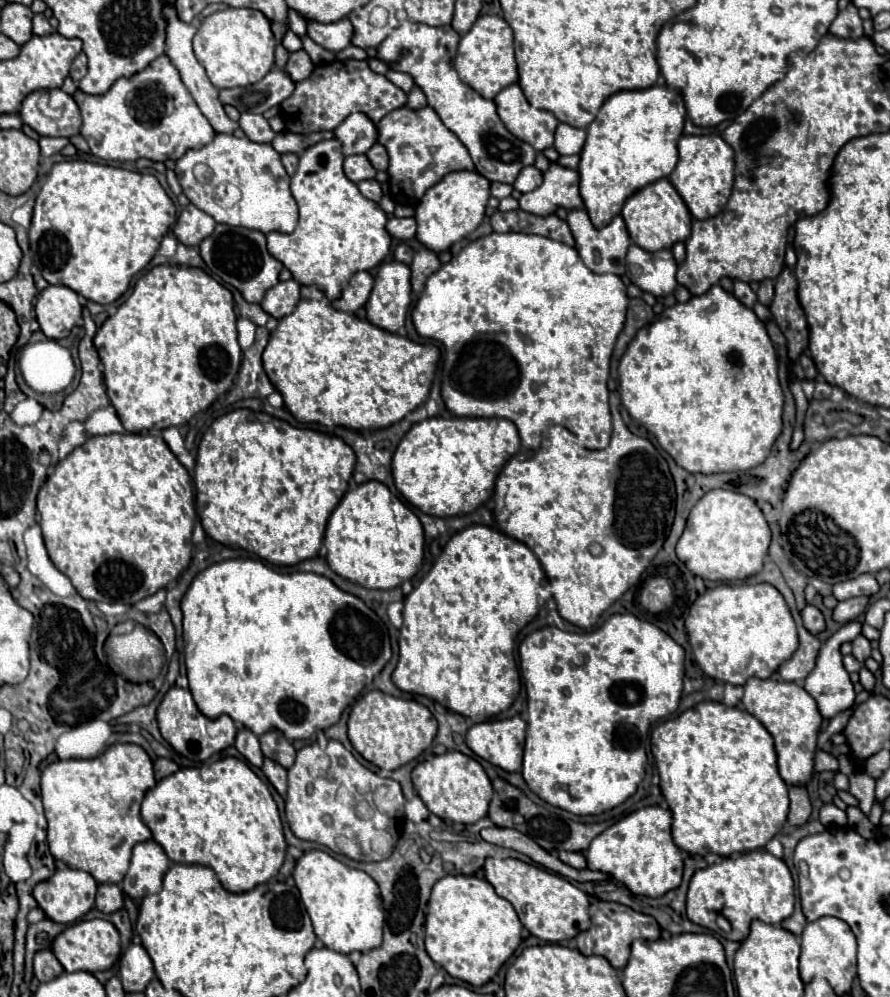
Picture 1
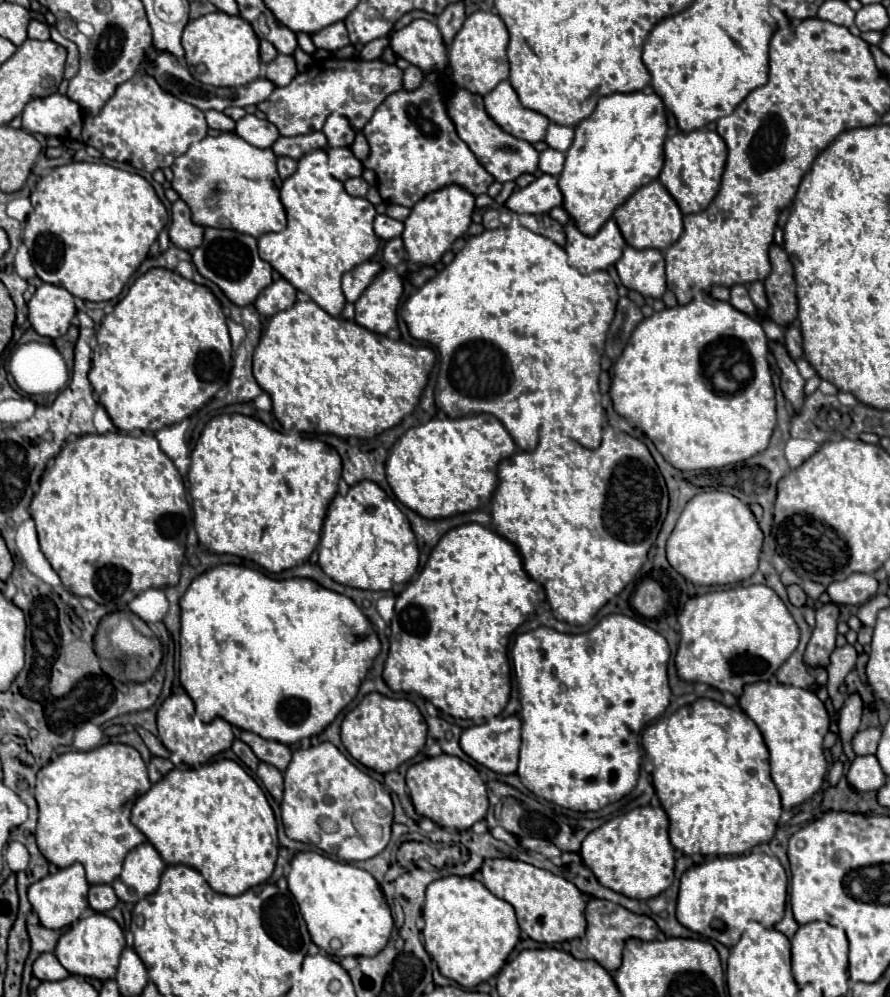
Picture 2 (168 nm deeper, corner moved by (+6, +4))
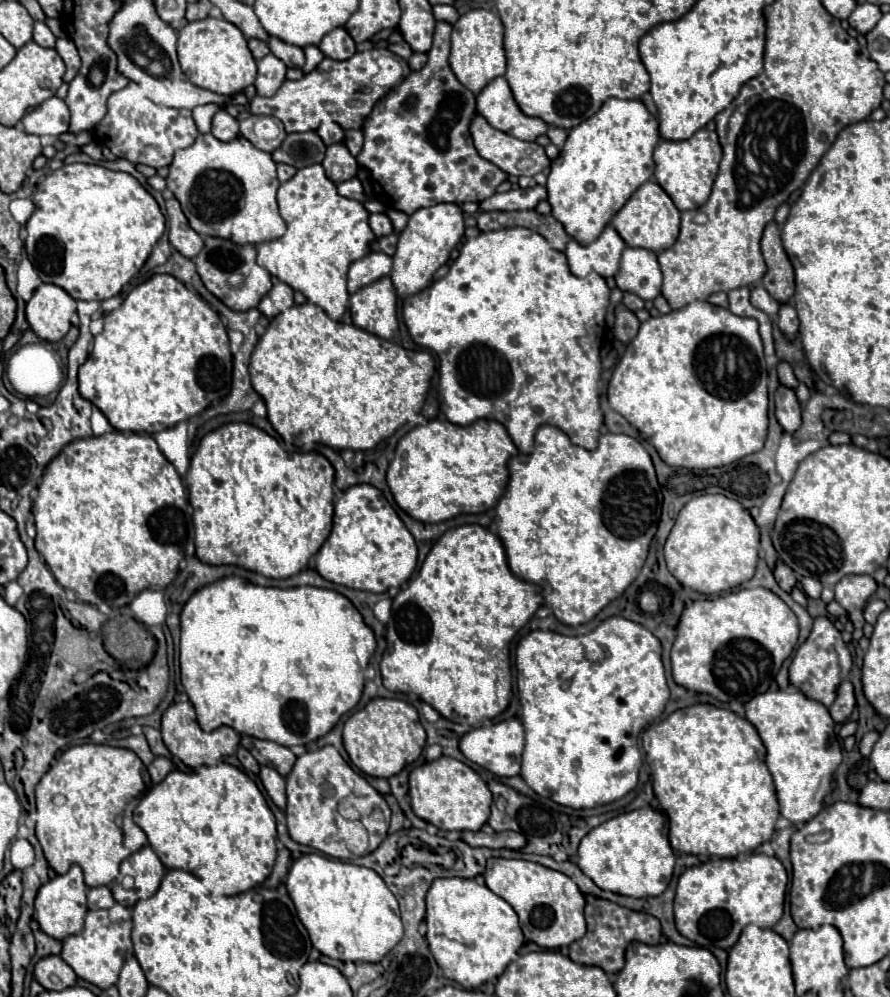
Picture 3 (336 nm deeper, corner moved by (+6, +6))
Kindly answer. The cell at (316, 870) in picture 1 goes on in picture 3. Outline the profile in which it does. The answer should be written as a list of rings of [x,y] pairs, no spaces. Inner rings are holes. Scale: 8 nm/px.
[[[305,854],[293,862],[285,886],[313,946],[329,958],[373,964],[403,938],[397,898],[371,868],[329,860],[321,854]]]

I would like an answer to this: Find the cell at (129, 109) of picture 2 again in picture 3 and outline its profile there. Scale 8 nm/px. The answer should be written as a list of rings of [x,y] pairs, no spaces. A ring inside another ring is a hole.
[[[129,82],[123,90],[113,92],[107,108],[107,116],[93,128],[93,136],[97,136],[95,142],[99,140],[117,158],[125,158],[133,164],[147,164],[153,168],[169,166],[175,150],[191,146],[199,134],[191,118],[191,110],[157,106],[135,82]]]

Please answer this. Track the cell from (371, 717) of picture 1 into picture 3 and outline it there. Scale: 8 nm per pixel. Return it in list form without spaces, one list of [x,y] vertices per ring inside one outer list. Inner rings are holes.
[[[375,698],[363,710],[351,714],[343,728],[343,744],[351,762],[367,776],[391,778],[413,764],[425,746],[425,730],[417,710],[403,700]]]

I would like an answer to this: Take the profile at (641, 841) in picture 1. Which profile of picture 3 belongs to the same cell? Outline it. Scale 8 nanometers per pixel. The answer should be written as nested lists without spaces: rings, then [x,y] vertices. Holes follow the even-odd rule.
[[[651,806],[619,814],[593,828],[581,840],[577,864],[601,890],[631,898],[659,896],[667,888],[675,868],[675,854],[669,846],[667,832],[669,824],[665,814],[661,810],[653,810]]]

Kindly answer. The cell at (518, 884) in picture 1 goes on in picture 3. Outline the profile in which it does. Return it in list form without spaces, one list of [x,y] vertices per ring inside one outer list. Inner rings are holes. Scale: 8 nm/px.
[[[491,858],[485,870],[485,884],[491,892],[507,900],[519,916],[521,930],[527,940],[535,942],[541,948],[561,948],[569,946],[571,942],[583,938],[587,932],[583,906],[585,896],[579,892],[577,884],[551,868],[545,868],[537,862],[529,860],[505,860],[505,858]]]

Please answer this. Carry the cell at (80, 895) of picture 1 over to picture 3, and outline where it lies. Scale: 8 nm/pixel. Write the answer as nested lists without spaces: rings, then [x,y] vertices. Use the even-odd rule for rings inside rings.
[[[73,866],[67,874],[55,876],[45,886],[41,886],[35,902],[35,914],[41,930],[59,942],[63,942],[73,934],[81,934],[85,924],[85,914],[87,914],[85,894],[87,894],[87,886],[83,882],[83,872],[79,866]]]

